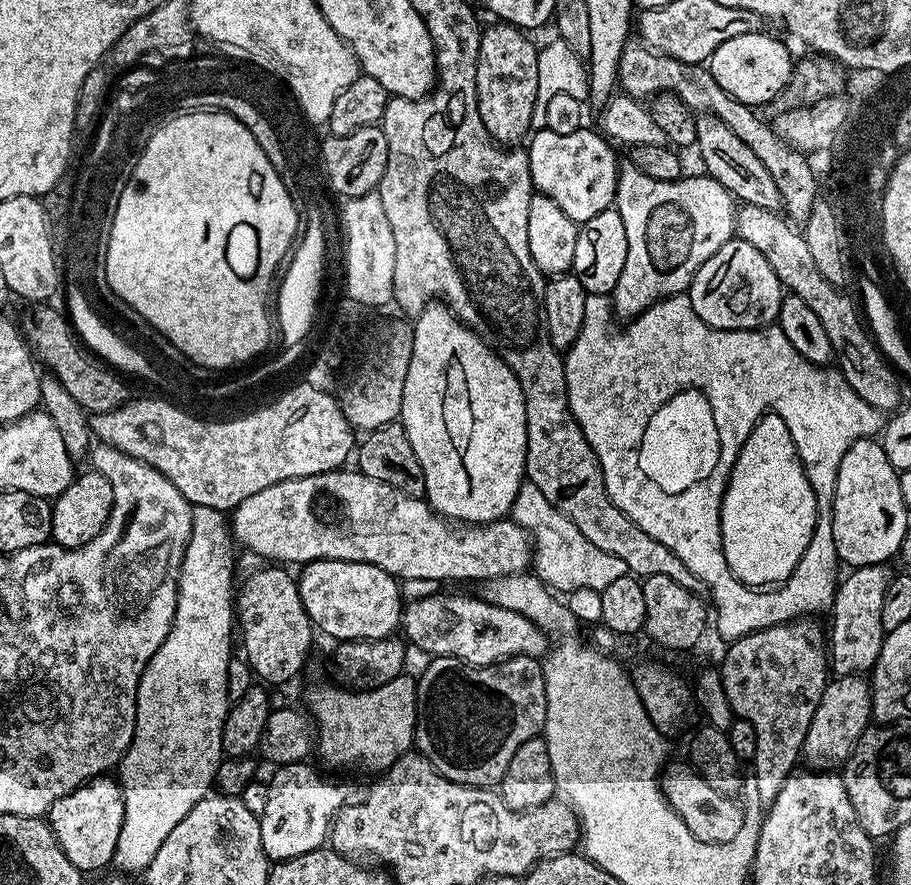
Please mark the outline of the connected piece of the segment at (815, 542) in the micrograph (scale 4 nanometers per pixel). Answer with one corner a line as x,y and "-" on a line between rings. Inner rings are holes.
686,294
679,296
668,296
664,300
659,300
656,304
651,304
640,316
635,316
633,320
627,321
623,325
621,332
616,332
617,321
614,319
614,313
608,296
590,296
586,298
586,318
582,318
582,330
578,330
578,338
574,346
566,349
564,356
564,373
566,374
566,390
568,391
568,405
586,438
586,442
598,454
598,462
602,464
602,474
606,482
608,497
633,520
650,538
662,542
662,546
672,549
682,562
698,577
703,583
705,589
710,593
712,591
712,600
716,603
716,612
714,608
714,632
724,639
724,642
739,640
741,636
749,636
751,632
757,632
763,628
769,628
775,624
786,624
801,618
812,618
817,614
815,612
827,613
832,606
832,600
836,597
836,585
838,575
838,561
836,558
836,547
834,546
834,530
832,529
832,499
834,490
838,482
838,466
842,466
842,458
854,442
865,438
872,438
883,429
886,420
881,412
874,406
862,402
858,394
849,388
844,381
844,375
832,366
817,366
811,364
794,346
790,346
790,338
782,334
778,326
769,326
767,328
711,328
694,310
690,298
-
765,412
776,412
790,426
790,434
794,437
794,446
798,446
798,454
804,463
806,478
810,478
810,486
816,495
816,525
814,534
810,538
810,546
806,546
806,554
802,554
800,564
794,566
794,574
783,584
773,587
771,590
757,590
749,588
735,580
732,572
726,566
726,558
722,550
720,541
720,503
724,497
724,491
728,489
728,475
732,472
734,462
750,434
750,430
756,424
756,421
764,415

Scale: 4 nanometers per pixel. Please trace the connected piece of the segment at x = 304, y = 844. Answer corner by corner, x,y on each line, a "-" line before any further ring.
301,762
298,764
286,764
275,769
276,772
270,779
268,784
268,797
266,798
266,810
260,815
260,829
262,830
262,846
264,847
264,852
267,854
269,861
279,862
281,860
289,860
295,856
301,856
307,852
312,852
315,848
325,847
326,841
330,836
330,829
332,827
332,817
344,807
345,804
349,803
350,795
348,796
348,788
344,784
335,784
332,780
323,780
314,769
311,768
311,763

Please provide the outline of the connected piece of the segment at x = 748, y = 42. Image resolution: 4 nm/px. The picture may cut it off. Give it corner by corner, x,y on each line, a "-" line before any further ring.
767,31
738,34
738,38
730,38
730,42
722,42
718,50
710,57
710,71
714,82
726,90
738,102
753,106
771,105
776,95
792,80
794,56
780,40
767,36

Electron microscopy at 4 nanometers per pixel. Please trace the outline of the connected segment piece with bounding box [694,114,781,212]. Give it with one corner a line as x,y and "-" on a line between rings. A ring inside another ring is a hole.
700,114
696,116
696,142
695,151
700,151
700,160
704,163
703,171
713,176
719,184
726,186
726,190
741,205
762,206
770,212
775,212
781,207
780,191
770,178
770,170
762,166
762,158
722,122
722,118

